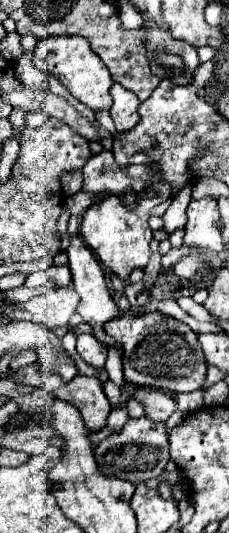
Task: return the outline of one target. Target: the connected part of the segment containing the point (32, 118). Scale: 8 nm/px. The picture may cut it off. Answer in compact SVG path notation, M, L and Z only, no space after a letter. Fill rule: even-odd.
M32 110L32 112L26 114L24 120L26 120L26 126L28 126L28 128L40 128L40 126L44 126L46 118L48 118L48 116L42 114L40 110Z

